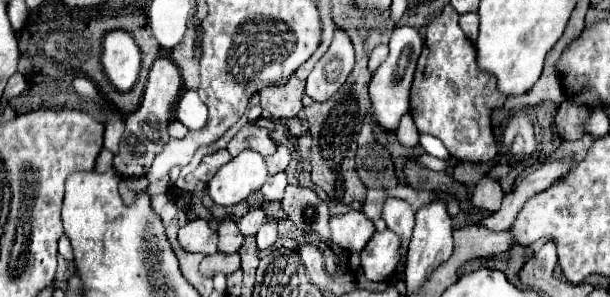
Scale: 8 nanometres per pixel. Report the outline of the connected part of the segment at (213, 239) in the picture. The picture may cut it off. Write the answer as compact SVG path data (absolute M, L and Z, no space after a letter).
M202 218L190 220L180 228L180 246L188 252L216 254L218 252L218 234Z

